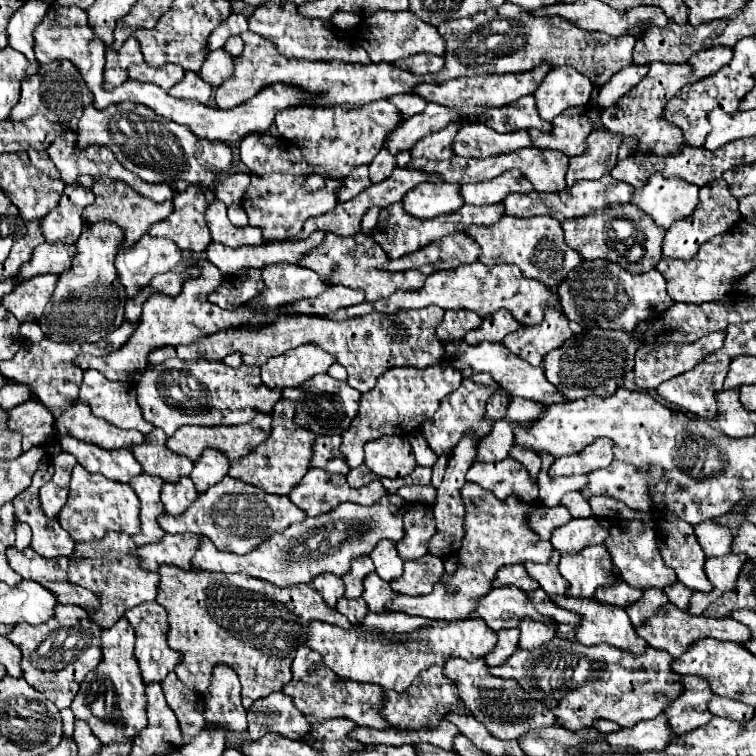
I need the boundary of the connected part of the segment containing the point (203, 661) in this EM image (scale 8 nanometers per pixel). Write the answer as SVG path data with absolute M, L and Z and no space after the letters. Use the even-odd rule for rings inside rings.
M162 565L158 573L158 587L164 599L156 601L168 613L168 643L184 655L176 675L188 689L202 695L210 689L214 667L228 665L240 677L242 705L250 707L256 699L282 689L290 681L290 661L294 659L294 649L304 641L308 619L320 619L344 629L352 627L342 613L326 607L312 585L300 583L280 589L248 575L184 571L174 565Z

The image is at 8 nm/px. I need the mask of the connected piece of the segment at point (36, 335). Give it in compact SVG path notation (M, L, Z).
M22 323L20 325L20 335L26 337L28 341L32 341L32 343L40 343L44 339L44 333L40 331L38 323Z

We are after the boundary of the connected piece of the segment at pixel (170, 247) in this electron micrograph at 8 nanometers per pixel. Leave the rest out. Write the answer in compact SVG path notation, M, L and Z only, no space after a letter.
M142 235L130 249L116 255L116 271L126 297L136 297L144 291L156 273L166 273L178 265L182 253L172 241Z

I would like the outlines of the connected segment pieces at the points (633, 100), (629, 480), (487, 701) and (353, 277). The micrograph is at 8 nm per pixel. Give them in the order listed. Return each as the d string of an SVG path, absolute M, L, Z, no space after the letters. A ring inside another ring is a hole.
M712 47L712 49L702 49L682 65L660 65L652 63L648 75L632 87L630 93L622 97L620 103L608 107L602 111L602 123L608 131L622 135L622 139L634 137L634 151L636 153L652 153L652 155L678 155L686 147L682 141L682 131L668 123L663 116L662 111L666 109L666 103L684 87L690 85L706 75L716 73L720 67L728 65L732 59L732 49L730 47Z
M612 461L606 469L598 469L588 475L588 485L582 489L584 497L590 499L594 495L610 495L628 507L640 511L651 511L651 502L646 493L646 481L642 481L642 473L634 469L634 465Z
M462 659L446 661L444 673L452 681L456 681L464 705L472 711L472 715L480 723L486 725L486 729L490 733L494 733L494 737L518 739L518 737L522 737L528 731L537 731L556 723L554 714L540 701L530 699L528 693L514 679L494 677L490 673L490 665L484 659L476 659L476 661L462 661Z
M328 233L324 243L318 245L310 255L306 255L300 265L306 265L310 269L314 269L316 273L322 273L322 277L330 279L332 285L344 285L350 289L362 289L366 291L366 301L374 303L382 297L388 297L390 293L402 289L402 291L418 291L422 289L426 277L430 273L436 271L434 265L424 265L424 267L416 267L410 271L384 271L378 269L378 265L388 263L388 255L386 251L374 241L372 235L364 235L358 233L354 237L340 237L334 233Z

